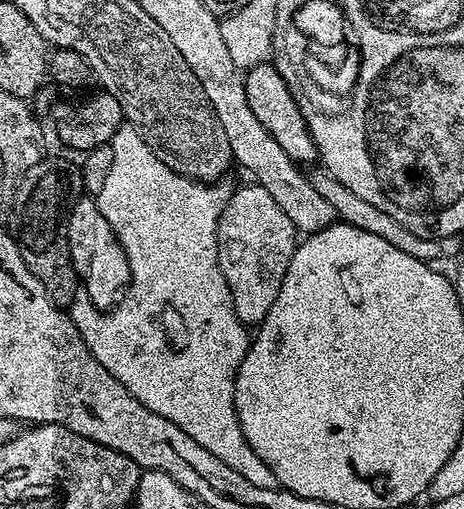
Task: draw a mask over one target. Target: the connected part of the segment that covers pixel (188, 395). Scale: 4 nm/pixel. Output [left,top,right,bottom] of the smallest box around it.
[72,121,275,487]

